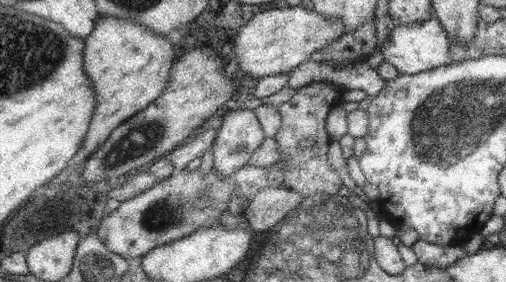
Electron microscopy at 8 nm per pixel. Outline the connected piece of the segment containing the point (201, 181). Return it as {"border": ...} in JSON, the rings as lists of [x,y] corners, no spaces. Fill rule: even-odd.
{"border":[[[245,164],[225,177],[213,167],[205,173],[179,170],[135,197],[122,201],[101,220],[96,234],[109,251],[128,260],[135,259],[163,243],[181,239],[202,227],[219,224],[219,217],[227,210],[232,195],[240,193],[249,200],[260,189],[272,185],[280,187],[286,174],[284,171],[286,169],[277,164],[267,167]]]}

